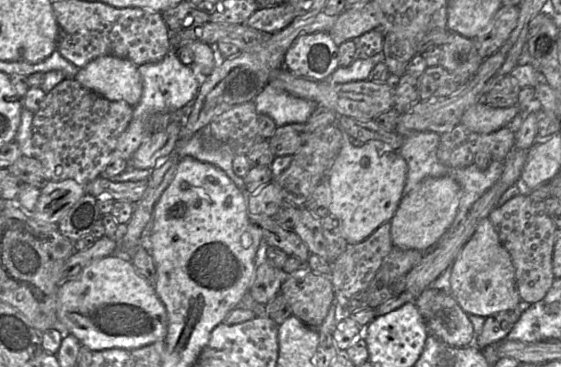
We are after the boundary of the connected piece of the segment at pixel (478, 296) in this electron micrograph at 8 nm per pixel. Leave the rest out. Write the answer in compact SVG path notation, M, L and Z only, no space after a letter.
M484 218L451 265L450 294L467 314L488 317L515 308L520 302L515 269L492 222Z

